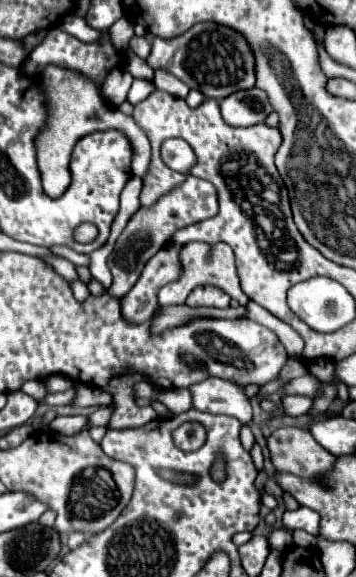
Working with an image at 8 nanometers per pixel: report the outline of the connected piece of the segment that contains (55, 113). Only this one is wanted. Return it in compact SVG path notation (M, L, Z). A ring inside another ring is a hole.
M49 65L40 76L40 87L46 94L48 104L50 104L50 118L48 118L48 128L36 142L38 148L38 168L42 174L42 186L48 196L60 196L68 184L70 184L70 172L68 172L68 162L70 162L70 152L74 144L88 134L95 131L120 130L124 136L128 136L128 142L132 144L132 172L136 176L144 176L148 170L150 162L150 142L146 134L140 130L140 126L126 114L122 114L118 108L114 110L108 106L96 92L94 80L69 69Z

